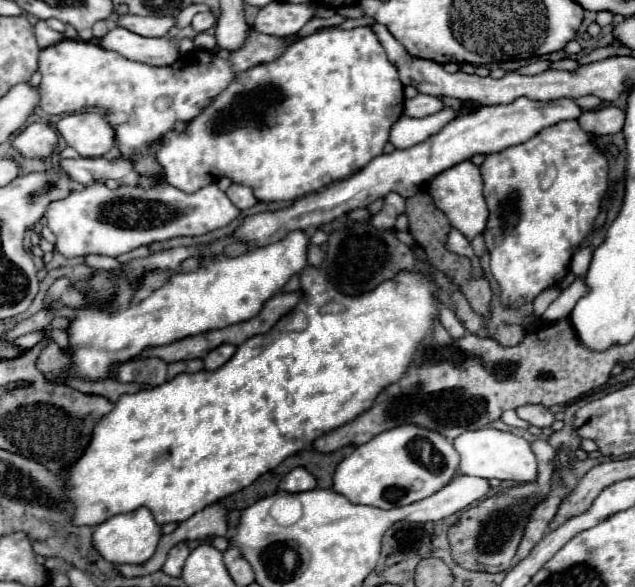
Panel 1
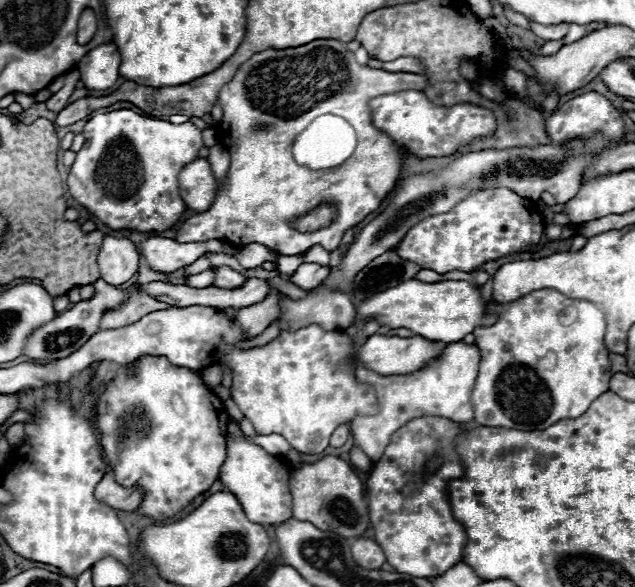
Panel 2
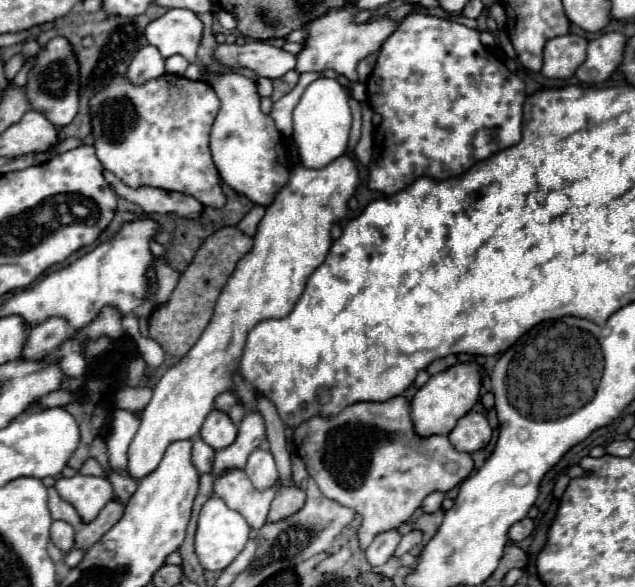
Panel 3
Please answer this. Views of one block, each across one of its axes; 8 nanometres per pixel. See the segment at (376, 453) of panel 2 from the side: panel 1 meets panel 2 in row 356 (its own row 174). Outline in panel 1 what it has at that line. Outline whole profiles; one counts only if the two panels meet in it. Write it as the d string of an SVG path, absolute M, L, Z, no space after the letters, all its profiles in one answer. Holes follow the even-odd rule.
M464 160L448 170L444 170L442 174L434 176L432 180L426 182L426 188L436 204L438 210L442 210L450 224L460 230L468 240L472 240L476 234L482 234L486 228L486 218L488 218L488 208L482 196L482 178L480 178L480 170L476 164L472 164L470 160Z

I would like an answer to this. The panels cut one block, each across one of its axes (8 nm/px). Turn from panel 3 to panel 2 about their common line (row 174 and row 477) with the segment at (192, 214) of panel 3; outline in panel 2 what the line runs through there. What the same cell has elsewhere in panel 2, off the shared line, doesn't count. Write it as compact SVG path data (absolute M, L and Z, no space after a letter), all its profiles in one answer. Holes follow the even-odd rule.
M108 472L102 478L102 482L96 486L94 496L116 510L136 510L140 506L140 502L144 500L144 490L136 488L136 486L126 488L122 484L118 484L114 474Z

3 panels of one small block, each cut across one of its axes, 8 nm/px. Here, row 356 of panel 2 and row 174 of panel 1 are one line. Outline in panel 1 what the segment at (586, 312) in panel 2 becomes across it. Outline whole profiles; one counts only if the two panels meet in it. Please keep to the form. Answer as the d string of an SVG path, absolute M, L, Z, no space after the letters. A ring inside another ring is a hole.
M566 120L566 122L554 124L550 128L544 128L540 134L536 134L534 138L530 138L524 144L510 146L510 148L506 148L502 152L496 152L496 154L488 154L484 164L480 166L480 172L482 172L482 180L484 180L484 198L486 198L486 204L488 204L488 210L490 210L490 216L488 216L488 222L486 222L486 230L482 234L484 242L486 242L486 248L488 248L488 254L490 254L490 272L492 272L494 280L500 286L500 302L502 302L502 306L520 308L526 302L532 302L542 290L560 284L560 280L568 274L570 260L572 260L574 252L580 248L580 244L586 240L586 236L592 232L594 220L600 214L602 198L604 198L604 194L608 190L608 172L610 172L608 158L598 150L594 140L578 126L576 120Z

